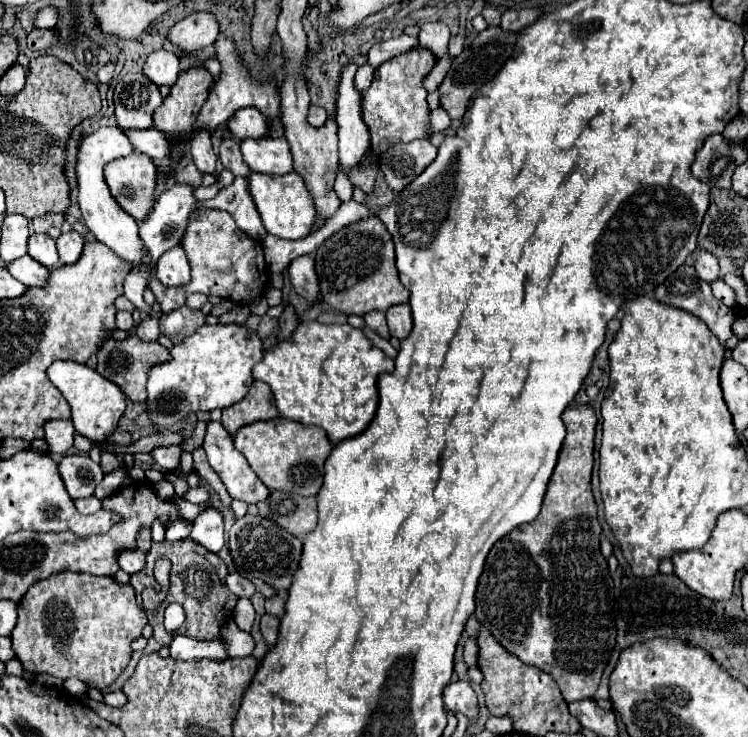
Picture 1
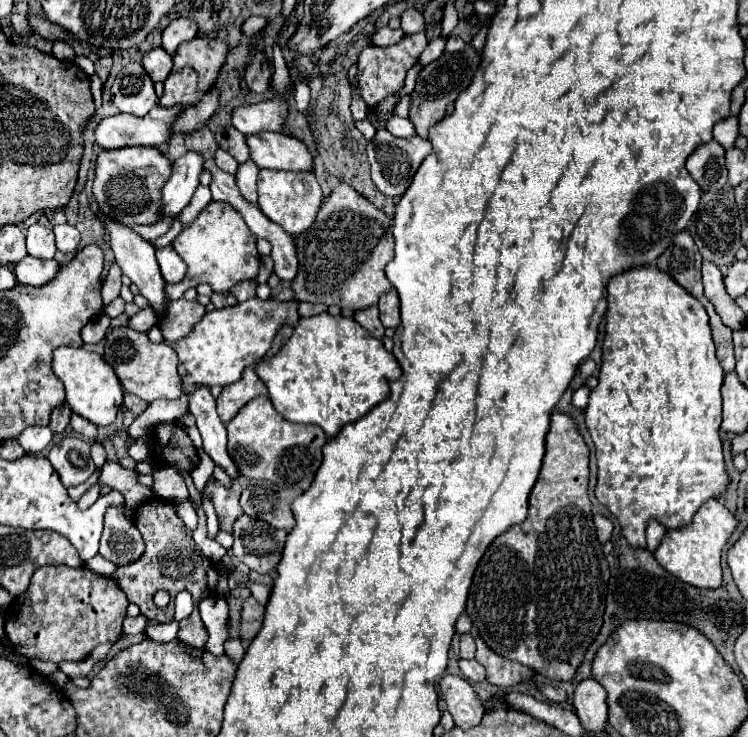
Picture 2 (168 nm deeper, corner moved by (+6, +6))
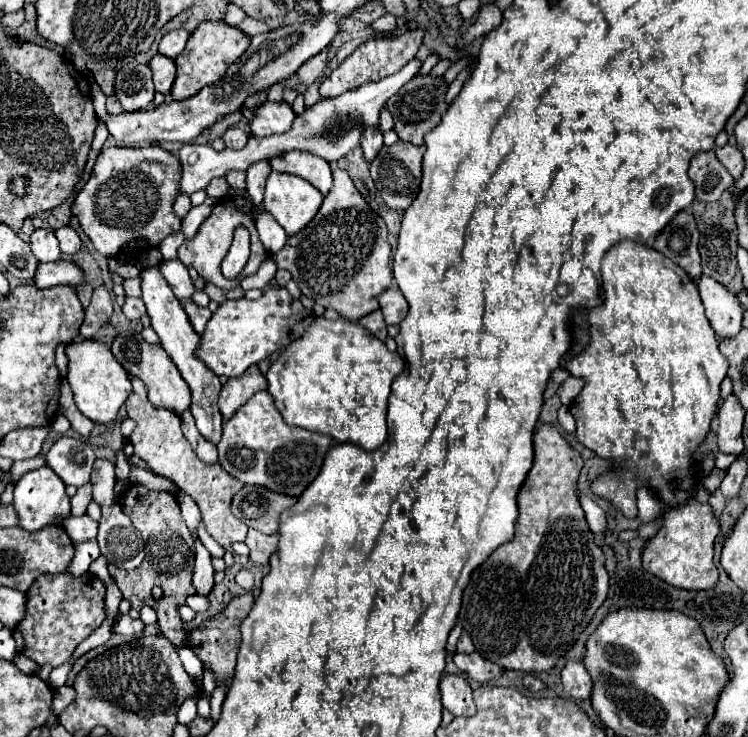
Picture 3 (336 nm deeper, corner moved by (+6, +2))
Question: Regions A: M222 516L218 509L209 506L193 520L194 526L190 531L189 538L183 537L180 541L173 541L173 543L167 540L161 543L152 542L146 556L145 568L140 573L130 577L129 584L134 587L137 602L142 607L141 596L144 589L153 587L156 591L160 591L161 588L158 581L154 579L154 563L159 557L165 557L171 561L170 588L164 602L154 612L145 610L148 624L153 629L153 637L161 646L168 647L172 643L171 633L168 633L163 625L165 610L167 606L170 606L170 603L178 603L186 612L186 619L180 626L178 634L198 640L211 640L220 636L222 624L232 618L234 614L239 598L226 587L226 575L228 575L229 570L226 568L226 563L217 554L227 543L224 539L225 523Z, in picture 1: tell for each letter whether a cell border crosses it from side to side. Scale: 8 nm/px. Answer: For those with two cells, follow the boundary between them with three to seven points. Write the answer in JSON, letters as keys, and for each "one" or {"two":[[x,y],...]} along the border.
{"A":{"two":[[189,537],[193,542],[197,542],[216,554]]}}

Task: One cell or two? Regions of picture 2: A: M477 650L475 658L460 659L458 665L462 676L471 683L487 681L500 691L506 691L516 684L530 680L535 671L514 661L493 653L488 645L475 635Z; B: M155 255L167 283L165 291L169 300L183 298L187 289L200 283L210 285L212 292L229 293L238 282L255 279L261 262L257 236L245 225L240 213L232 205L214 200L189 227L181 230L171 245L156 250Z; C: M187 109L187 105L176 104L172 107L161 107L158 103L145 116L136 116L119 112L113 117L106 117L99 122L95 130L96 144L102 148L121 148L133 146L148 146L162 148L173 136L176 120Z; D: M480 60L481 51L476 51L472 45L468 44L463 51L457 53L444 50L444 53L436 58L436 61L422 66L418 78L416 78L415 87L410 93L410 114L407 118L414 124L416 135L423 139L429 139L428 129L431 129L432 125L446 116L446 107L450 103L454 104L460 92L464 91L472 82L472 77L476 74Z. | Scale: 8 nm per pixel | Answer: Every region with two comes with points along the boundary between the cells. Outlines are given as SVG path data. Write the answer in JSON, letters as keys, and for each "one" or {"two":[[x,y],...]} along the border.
{"A":{"two":[[474,658],[483,666],[486,673],[485,680]]},"B":{"two":[[171,244],[186,265],[186,269],[185,274],[179,281],[167,284]]},"C":"one","D":"one"}

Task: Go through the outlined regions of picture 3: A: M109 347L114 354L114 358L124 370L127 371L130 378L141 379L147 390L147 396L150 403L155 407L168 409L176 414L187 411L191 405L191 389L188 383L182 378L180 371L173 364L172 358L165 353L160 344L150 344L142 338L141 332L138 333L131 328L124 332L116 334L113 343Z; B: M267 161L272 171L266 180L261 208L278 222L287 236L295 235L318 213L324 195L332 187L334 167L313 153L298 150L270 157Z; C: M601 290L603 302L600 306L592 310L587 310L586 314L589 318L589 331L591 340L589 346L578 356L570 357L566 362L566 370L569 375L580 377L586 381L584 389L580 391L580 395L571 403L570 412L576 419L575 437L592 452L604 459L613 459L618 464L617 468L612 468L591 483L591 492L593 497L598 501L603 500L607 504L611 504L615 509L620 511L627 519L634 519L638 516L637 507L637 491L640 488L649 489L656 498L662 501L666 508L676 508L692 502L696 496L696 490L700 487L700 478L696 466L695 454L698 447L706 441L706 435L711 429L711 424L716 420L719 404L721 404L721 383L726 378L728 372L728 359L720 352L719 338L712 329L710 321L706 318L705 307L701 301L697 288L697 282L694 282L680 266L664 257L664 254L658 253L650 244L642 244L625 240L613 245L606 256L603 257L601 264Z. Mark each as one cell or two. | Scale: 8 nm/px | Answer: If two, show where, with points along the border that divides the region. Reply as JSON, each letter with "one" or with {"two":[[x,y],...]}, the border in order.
{"A":"one","B":{"two":[[272,171],[275,170],[300,176],[324,194]]},"C":"one"}

